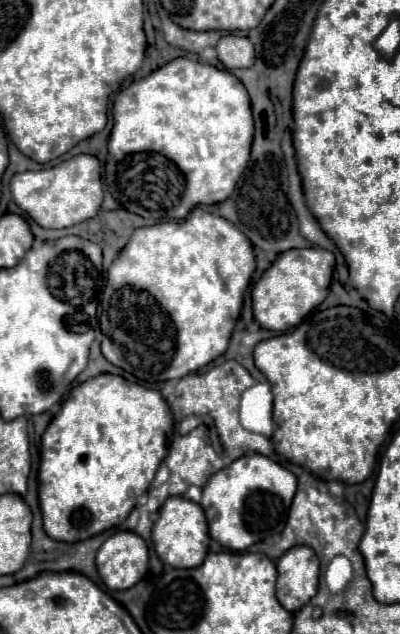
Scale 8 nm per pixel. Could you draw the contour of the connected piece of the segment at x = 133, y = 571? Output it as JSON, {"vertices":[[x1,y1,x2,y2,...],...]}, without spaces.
{"vertices":[[129,530,111,534,97,550,97,570,109,590,133,588,149,571,145,540]]}

